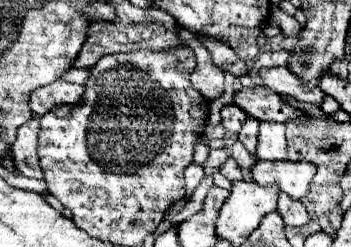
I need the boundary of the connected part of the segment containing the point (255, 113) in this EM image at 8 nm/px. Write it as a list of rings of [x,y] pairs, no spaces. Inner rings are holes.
[[[263,86],[255,88],[237,88],[233,94],[233,104],[245,110],[249,116],[257,120],[271,120],[271,122],[287,122],[289,118],[305,118],[303,112],[285,104],[277,92],[267,90]]]

